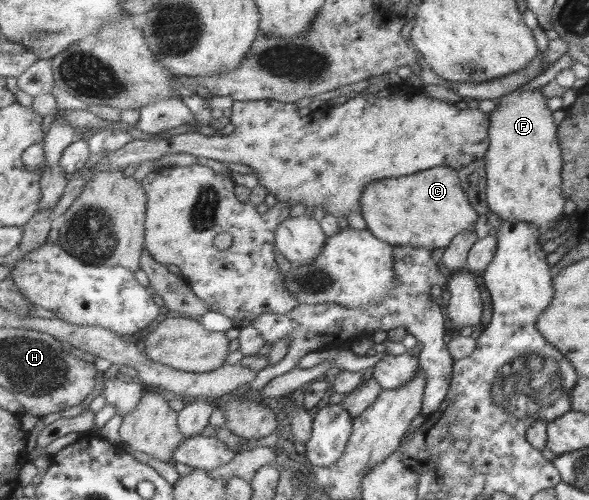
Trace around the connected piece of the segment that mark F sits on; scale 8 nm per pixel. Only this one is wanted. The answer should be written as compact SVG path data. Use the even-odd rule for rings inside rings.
M513 90L513 92L505 93L503 96L499 97L495 108L487 114L488 117L488 147L486 148L485 154L482 156L484 162L484 173L486 174L486 205L490 212L494 212L501 221L521 221L529 224L533 224L537 227L541 233L549 230L548 228L555 222L558 216L562 216L563 203L565 198L561 194L561 179L560 172L562 167L562 160L560 159L560 148L556 139L556 127L557 125L553 123L551 117L551 111L546 105L547 97L542 95L540 90Z

